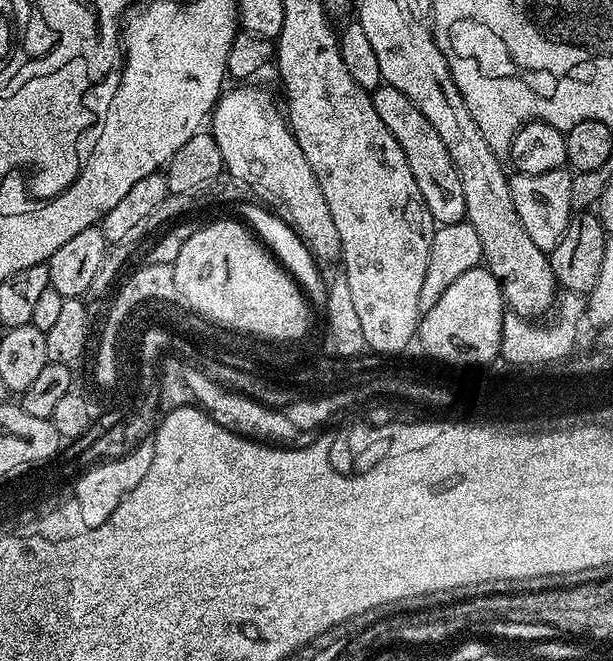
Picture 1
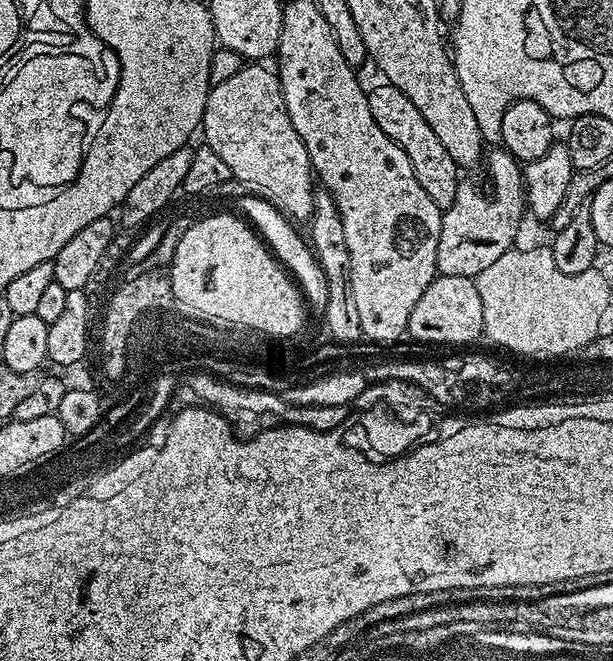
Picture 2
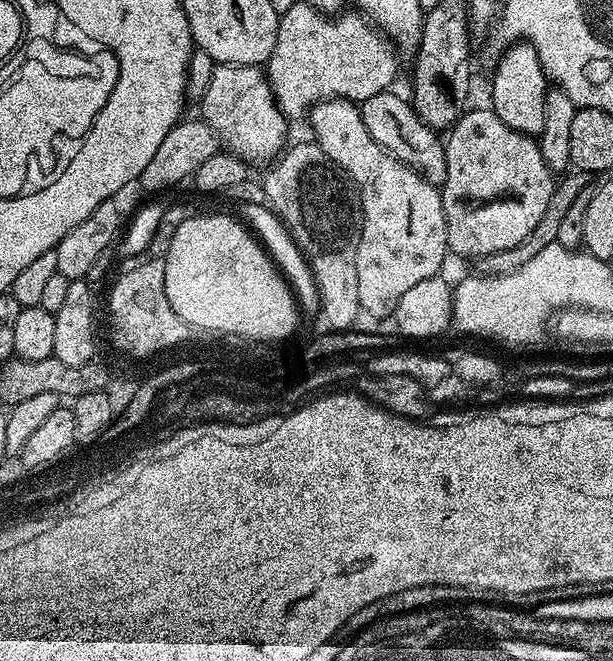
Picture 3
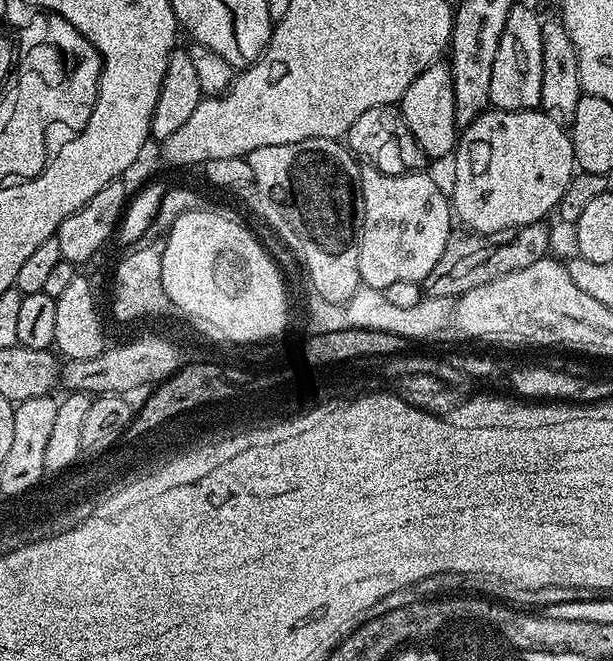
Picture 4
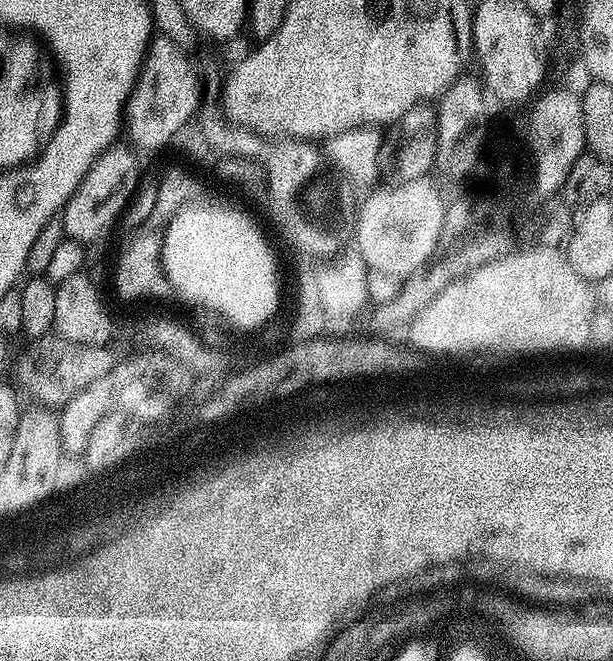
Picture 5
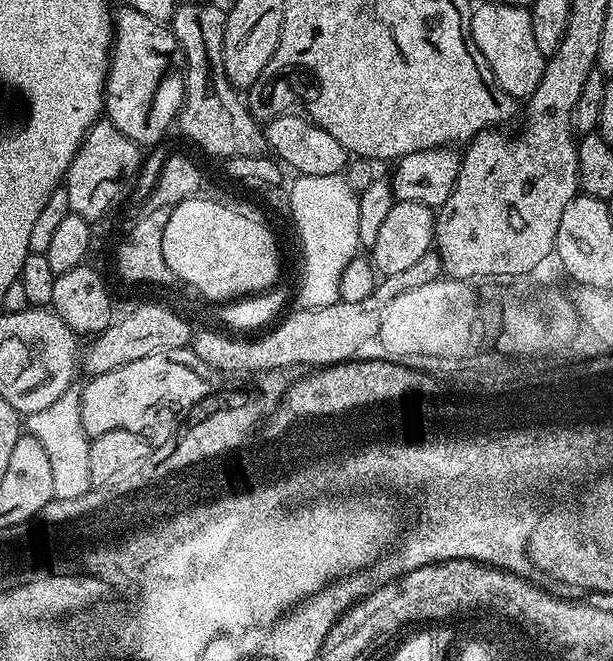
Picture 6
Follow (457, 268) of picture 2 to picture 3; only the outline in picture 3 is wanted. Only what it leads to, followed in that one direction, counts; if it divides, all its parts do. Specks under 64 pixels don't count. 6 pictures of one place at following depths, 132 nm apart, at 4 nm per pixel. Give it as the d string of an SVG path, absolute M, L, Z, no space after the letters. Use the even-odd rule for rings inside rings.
M491 107L476 108L465 111L464 115L452 125L444 140L444 153L446 154L446 182L442 185L442 206L446 214L446 238L448 239L448 251L454 257L456 256L477 256L483 258L494 256L498 252L505 252L514 246L518 246L524 240L531 236L534 226L538 226L542 214L546 214L546 206L550 202L550 194L556 188L557 181L554 174L546 166L546 158L542 158L542 150L539 143L533 137L522 134L518 130L510 130L498 114L494 114Z

